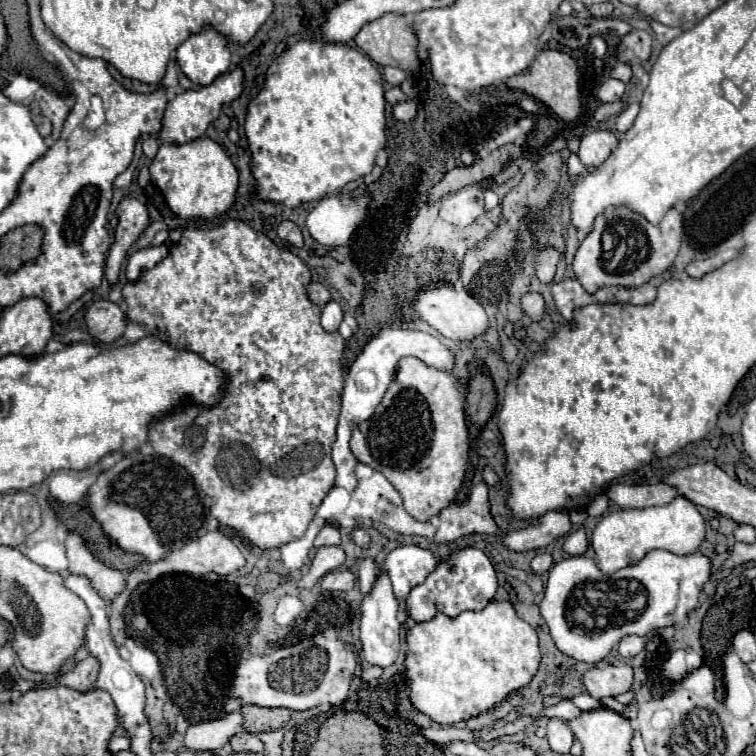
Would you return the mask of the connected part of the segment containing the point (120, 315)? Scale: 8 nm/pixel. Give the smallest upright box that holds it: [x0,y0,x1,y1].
[85,300,127,344]

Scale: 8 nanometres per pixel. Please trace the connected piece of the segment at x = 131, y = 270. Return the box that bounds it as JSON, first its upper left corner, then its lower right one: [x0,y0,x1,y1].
[127,244,169,282]

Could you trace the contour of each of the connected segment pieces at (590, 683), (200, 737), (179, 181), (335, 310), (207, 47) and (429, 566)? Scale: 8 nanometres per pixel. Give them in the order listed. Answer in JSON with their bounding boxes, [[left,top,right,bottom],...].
[[583,664,633,698],[185,712,241,750],[149,138,237,218],[321,300,343,332],[177,24,231,86],[381,544,437,600]]

